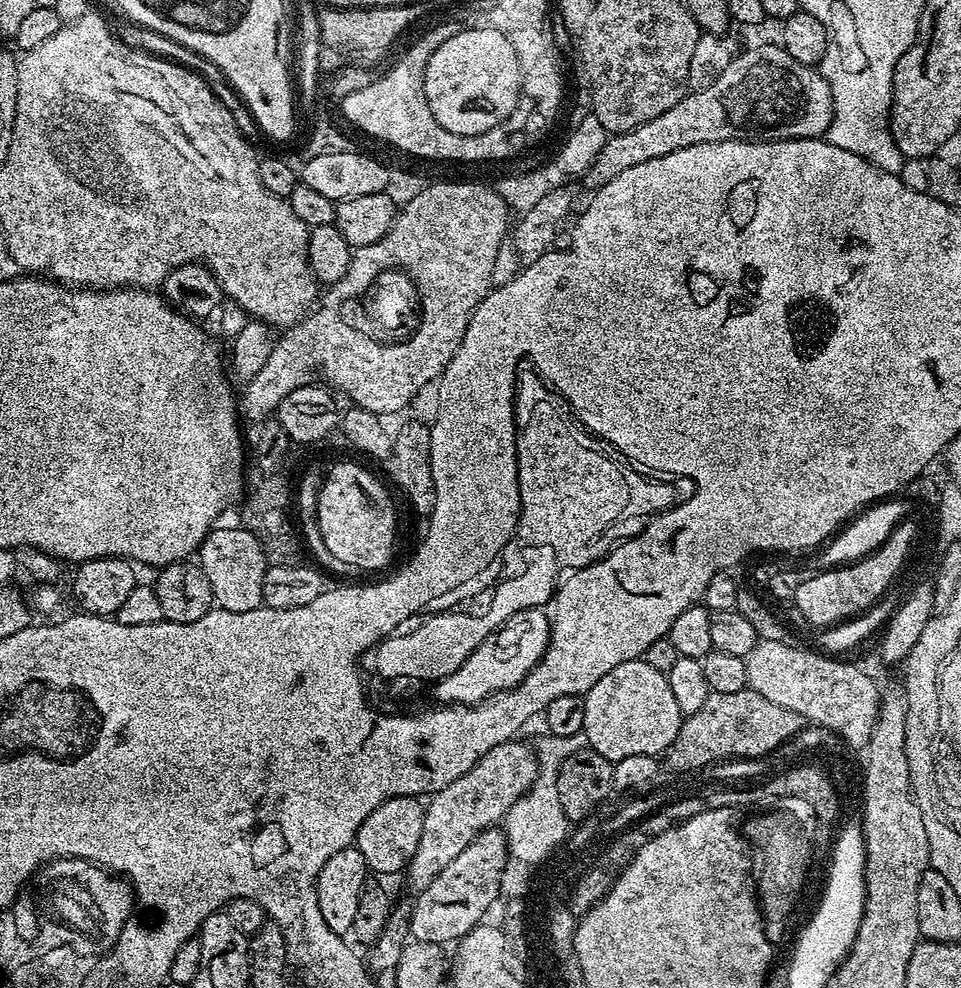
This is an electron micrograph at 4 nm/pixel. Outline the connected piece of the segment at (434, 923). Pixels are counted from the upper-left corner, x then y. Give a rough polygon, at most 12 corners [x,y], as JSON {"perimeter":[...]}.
{"perimeter":[[499,827],[415,897],[411,939],[460,941],[498,900]]}

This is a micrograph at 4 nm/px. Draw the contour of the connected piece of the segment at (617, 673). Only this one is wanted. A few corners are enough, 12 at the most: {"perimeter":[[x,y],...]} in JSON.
{"perimeter":[[627,660],[583,695],[613,762],[659,757],[682,723],[665,673]]}

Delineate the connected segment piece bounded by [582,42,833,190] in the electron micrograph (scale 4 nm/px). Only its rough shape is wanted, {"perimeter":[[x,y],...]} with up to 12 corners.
{"perimeter":[[779,43],[609,135],[582,177],[727,140],[815,140],[832,87]]}

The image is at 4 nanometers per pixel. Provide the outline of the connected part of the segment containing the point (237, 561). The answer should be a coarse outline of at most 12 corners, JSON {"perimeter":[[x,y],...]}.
{"perimeter":[[243,526],[213,527],[198,549],[215,607],[264,602],[266,561]]}

